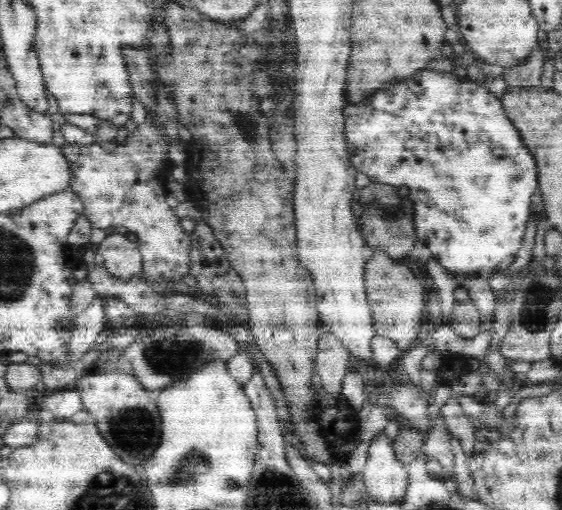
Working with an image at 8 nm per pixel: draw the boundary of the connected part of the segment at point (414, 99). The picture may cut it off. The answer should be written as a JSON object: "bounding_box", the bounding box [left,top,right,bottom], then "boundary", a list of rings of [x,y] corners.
{"bounding_box":[343,70,536,288],"boundary":[[[426,70],[422,74],[412,76],[411,79],[402,80],[396,86],[378,90],[378,94],[375,94],[370,104],[362,104],[362,106],[350,106],[348,104],[344,108],[343,117],[346,118],[346,120],[343,120],[346,150],[353,167],[366,174],[372,181],[392,183],[396,186],[406,185],[409,188],[409,195],[416,203],[418,238],[430,250],[432,258],[438,260],[440,268],[452,278],[454,284],[466,288],[472,278],[489,282],[495,276],[503,276],[502,272],[506,272],[516,262],[516,256],[522,250],[526,218],[530,216],[534,209],[530,204],[530,196],[532,196],[534,186],[536,186],[536,166],[532,164],[532,156],[520,144],[518,132],[512,128],[512,121],[507,117],[501,99],[495,97],[482,84],[475,84],[470,80],[464,81],[454,75],[436,74]]]}

